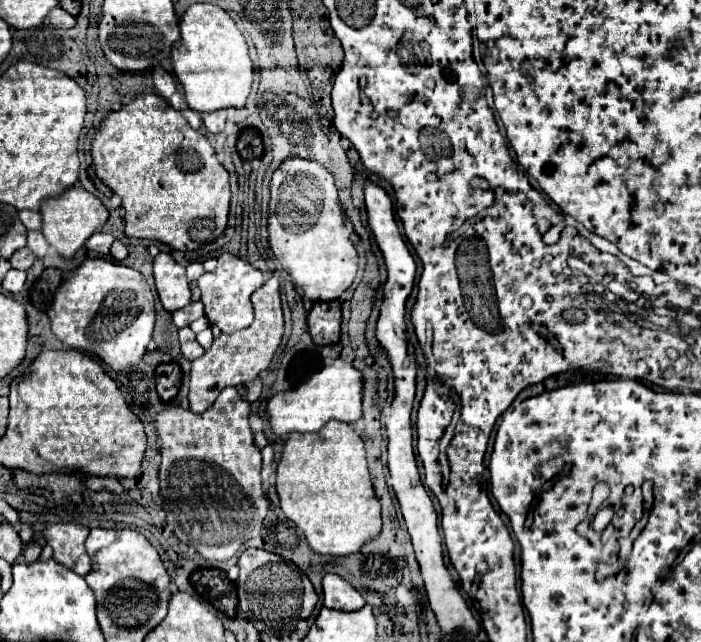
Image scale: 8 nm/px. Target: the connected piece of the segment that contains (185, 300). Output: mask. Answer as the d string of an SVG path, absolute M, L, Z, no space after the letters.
M159 252L155 256L153 274L159 300L167 312L175 312L191 302L191 288L185 278L185 268L177 264L171 254Z

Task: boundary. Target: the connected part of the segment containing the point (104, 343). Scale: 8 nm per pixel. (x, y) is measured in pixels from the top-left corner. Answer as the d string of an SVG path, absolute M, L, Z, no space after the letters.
M85 260L55 292L49 310L53 334L69 348L103 360L111 370L123 372L141 362L153 334L155 306L145 276L109 260Z

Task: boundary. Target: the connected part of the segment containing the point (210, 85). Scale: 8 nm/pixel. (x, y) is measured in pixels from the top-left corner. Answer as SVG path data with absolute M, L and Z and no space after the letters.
M191 4L179 22L179 30L181 40L171 50L171 60L189 108L197 112L213 112L227 106L241 108L251 90L253 62L233 18L215 4Z

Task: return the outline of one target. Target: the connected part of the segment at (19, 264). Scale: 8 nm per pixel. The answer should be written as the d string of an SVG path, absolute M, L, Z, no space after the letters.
M21 248L21 250L17 250L17 252L11 256L9 262L11 262L11 266L17 268L17 270L29 270L31 264L35 262L35 256L33 256L33 252L31 252L29 248Z

